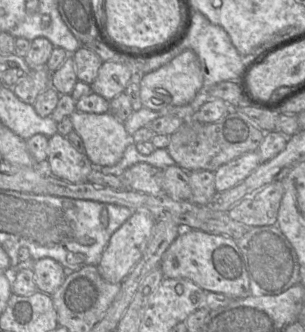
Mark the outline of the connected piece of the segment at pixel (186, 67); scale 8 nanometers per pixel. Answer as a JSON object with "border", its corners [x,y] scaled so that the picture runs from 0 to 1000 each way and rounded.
{"border":[[[610,148],[525,205],[466,226],[459,253],[466,313],[515,334],[616,313],[659,268],[666,241],[669,226],[649,169],[633,151]]]}

